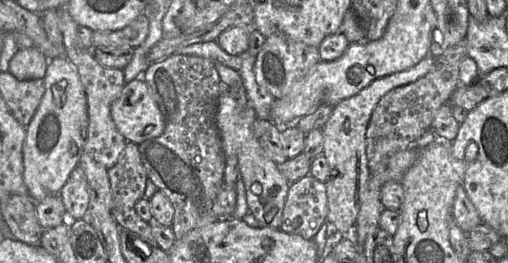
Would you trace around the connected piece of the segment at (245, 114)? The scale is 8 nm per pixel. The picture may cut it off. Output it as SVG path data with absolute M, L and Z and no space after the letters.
M224 91L218 98L216 124L225 156L238 158L239 177L244 182L249 212L261 223L262 227L279 229L283 221L284 207L290 183L282 175L278 165L271 160L253 132L253 122L257 116L251 105L239 109L236 100Z

